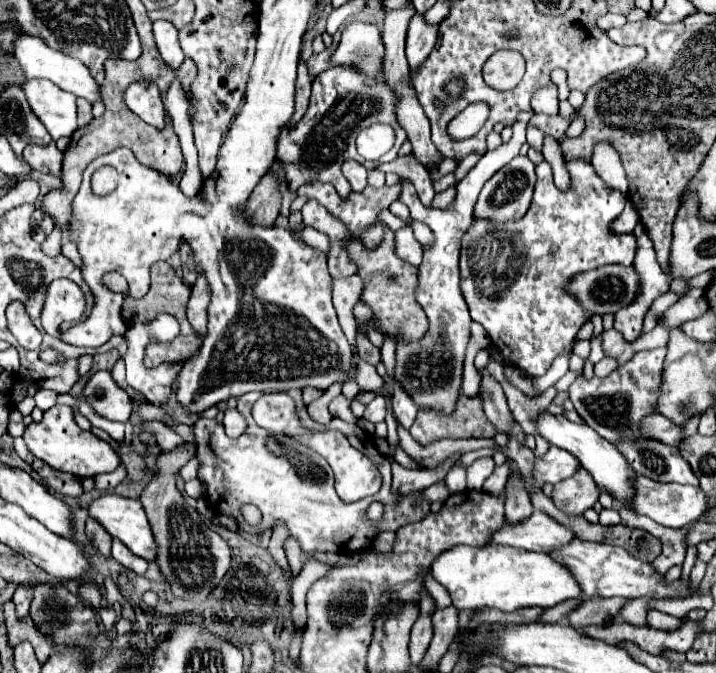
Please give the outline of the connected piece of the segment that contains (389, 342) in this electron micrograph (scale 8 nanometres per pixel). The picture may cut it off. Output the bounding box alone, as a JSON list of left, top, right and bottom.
[380,335,396,378]

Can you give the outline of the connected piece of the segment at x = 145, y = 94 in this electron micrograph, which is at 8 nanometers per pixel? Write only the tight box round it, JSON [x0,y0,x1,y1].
[124,79,166,129]

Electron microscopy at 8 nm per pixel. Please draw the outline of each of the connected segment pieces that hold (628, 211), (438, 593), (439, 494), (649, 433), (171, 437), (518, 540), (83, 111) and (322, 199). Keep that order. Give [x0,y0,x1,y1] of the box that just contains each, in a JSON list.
[[610,201,640,233],[424,572,452,610],[420,481,449,502],[640,413,682,445],[142,421,186,450],[492,511,576,553],[78,99,92,127],[298,179,404,231]]

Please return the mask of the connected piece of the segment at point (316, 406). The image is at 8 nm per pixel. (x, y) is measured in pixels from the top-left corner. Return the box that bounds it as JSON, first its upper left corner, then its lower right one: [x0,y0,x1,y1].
[308,383,342,425]

